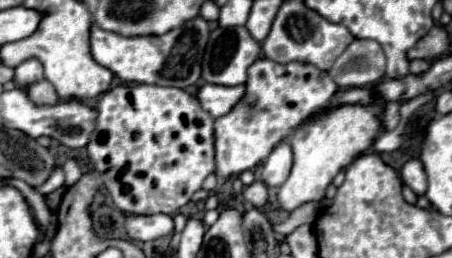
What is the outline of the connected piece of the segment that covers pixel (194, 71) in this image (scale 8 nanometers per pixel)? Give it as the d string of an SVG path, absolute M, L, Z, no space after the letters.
M199 16L193 22L171 30L163 36L141 36L141 38L125 38L107 30L101 30L93 24L91 28L91 52L93 58L109 68L115 76L119 76L127 84L157 84L157 86L177 86L189 88L201 78L201 52L205 52L205 44L209 38L209 24Z

